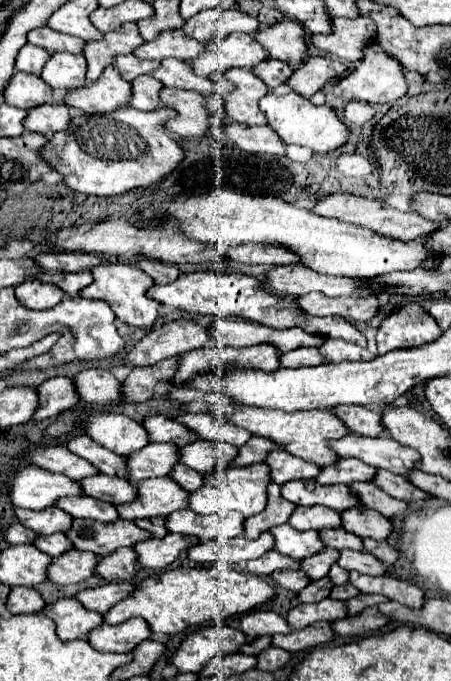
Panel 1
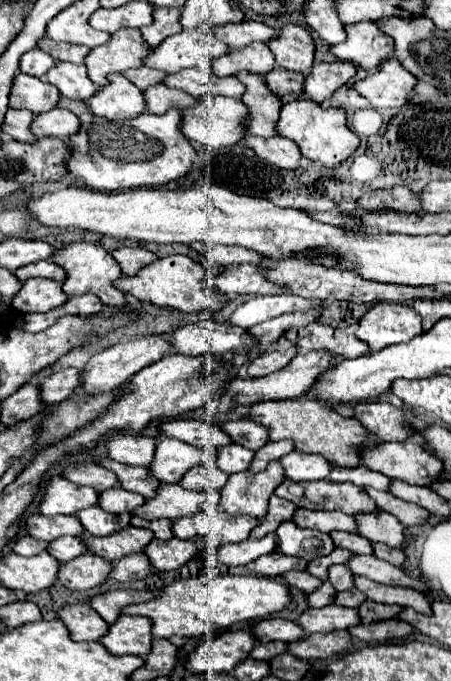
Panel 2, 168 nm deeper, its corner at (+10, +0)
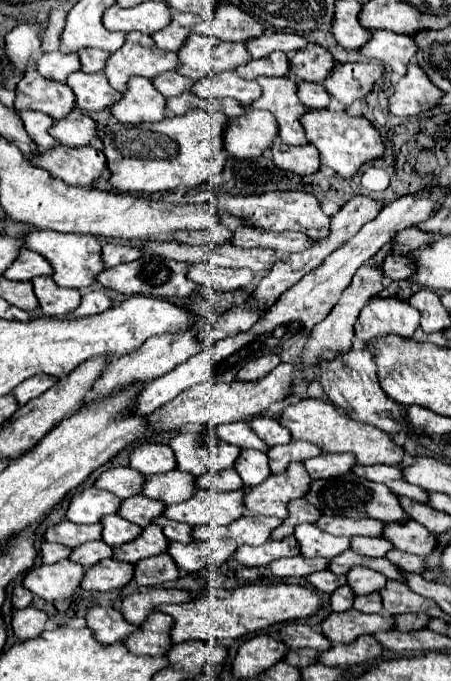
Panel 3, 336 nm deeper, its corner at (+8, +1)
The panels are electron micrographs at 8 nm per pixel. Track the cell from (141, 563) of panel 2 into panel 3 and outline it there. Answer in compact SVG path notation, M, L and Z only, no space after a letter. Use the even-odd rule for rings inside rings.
M168 553L148 557L148 559L136 563L134 581L140 583L142 587L162 585L166 581L176 581L178 577L182 577L182 571L174 565L174 561L172 561L172 557Z

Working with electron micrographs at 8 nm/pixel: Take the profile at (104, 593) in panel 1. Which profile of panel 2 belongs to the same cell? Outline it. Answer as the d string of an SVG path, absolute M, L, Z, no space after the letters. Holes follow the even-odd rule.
M114 590L114 592L106 592L106 594L98 594L90 600L90 606L94 606L94 610L98 610L98 614L102 614L102 618L106 618L106 622L116 622L116 618L120 616L120 608L134 604L134 602L146 602L150 600L152 594L146 590Z

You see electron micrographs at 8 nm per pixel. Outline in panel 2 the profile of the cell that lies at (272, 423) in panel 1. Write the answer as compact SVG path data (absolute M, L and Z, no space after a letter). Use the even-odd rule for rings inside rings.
M298 398L298 400L276 400L276 402L258 402L250 406L250 414L246 416L252 422L258 422L260 426L268 428L270 440L292 440L294 450L306 452L306 454L320 454L324 456L330 464L334 466L346 466L354 468L360 464L358 456L358 446L368 446L376 444L374 440L368 438L366 428L354 420L354 418L344 418L332 408L324 406L322 402Z

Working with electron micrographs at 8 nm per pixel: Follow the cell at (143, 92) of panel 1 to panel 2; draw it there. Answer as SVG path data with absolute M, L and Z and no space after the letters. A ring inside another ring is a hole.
M152 86L150 90L144 90L144 104L146 104L146 110L148 112L154 112L154 114L164 114L166 110L170 108L184 108L184 106L190 106L194 104L194 98L186 92L180 92L180 90L174 90L174 88L168 88L168 86Z

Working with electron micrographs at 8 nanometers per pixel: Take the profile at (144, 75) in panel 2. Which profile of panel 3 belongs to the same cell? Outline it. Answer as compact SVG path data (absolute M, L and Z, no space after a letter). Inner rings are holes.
M176 71L160 73L160 77L152 79L152 83L164 97L176 97L176 95L182 95L182 93L190 93L190 87L194 85L192 79L176 73Z

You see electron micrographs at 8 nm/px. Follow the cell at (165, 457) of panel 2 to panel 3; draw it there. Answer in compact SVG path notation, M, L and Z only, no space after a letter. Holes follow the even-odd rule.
M180 433L170 441L180 471L200 477L208 471L230 469L236 457L242 453L240 447L218 439L214 433Z

